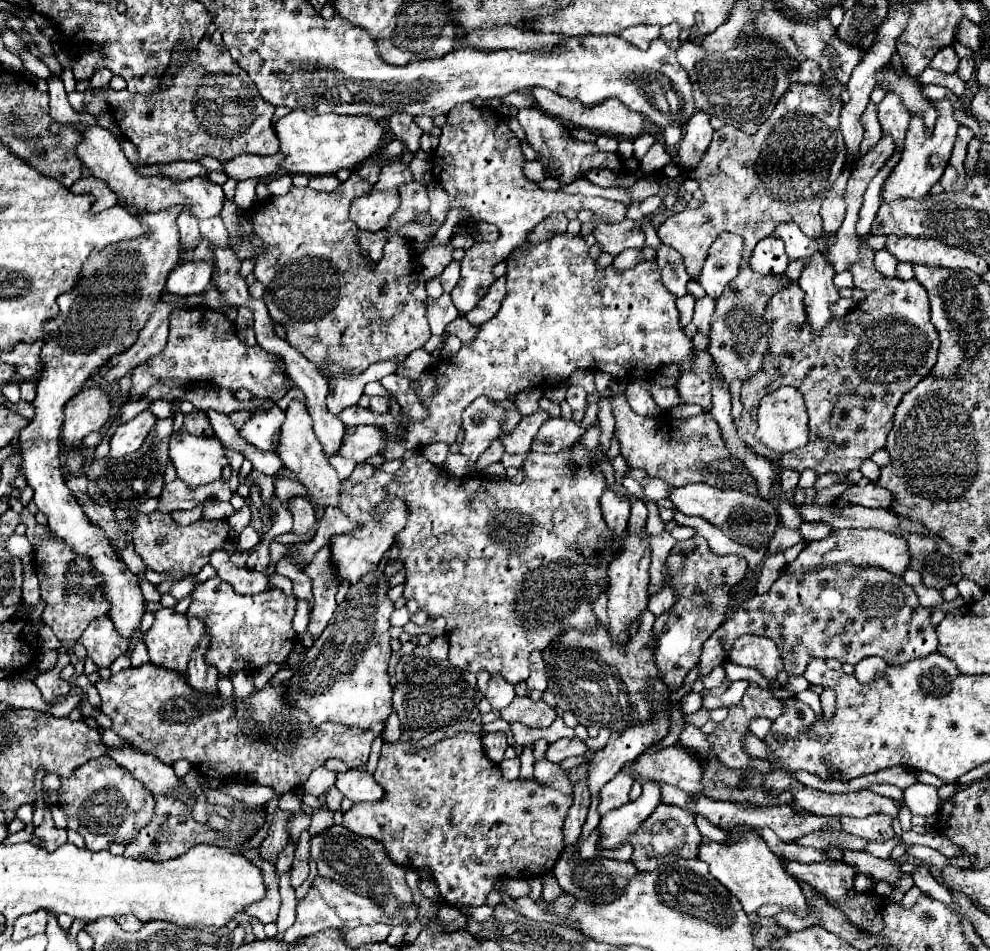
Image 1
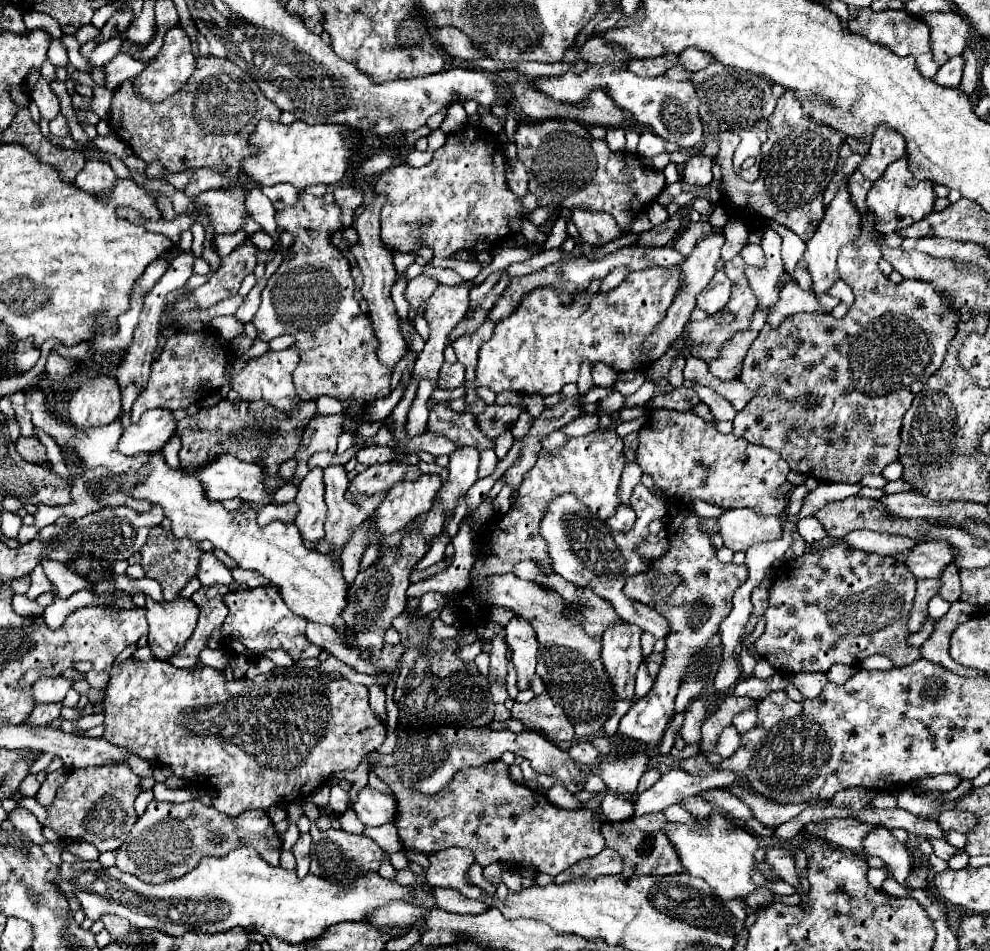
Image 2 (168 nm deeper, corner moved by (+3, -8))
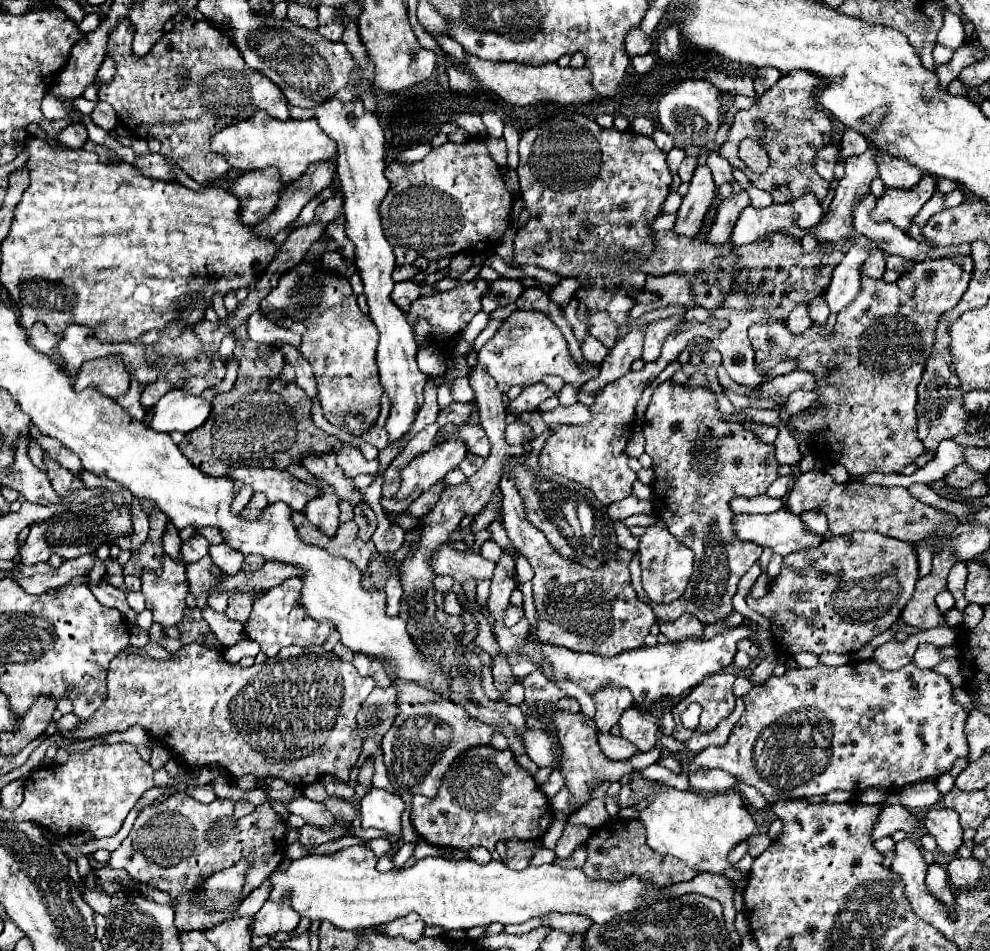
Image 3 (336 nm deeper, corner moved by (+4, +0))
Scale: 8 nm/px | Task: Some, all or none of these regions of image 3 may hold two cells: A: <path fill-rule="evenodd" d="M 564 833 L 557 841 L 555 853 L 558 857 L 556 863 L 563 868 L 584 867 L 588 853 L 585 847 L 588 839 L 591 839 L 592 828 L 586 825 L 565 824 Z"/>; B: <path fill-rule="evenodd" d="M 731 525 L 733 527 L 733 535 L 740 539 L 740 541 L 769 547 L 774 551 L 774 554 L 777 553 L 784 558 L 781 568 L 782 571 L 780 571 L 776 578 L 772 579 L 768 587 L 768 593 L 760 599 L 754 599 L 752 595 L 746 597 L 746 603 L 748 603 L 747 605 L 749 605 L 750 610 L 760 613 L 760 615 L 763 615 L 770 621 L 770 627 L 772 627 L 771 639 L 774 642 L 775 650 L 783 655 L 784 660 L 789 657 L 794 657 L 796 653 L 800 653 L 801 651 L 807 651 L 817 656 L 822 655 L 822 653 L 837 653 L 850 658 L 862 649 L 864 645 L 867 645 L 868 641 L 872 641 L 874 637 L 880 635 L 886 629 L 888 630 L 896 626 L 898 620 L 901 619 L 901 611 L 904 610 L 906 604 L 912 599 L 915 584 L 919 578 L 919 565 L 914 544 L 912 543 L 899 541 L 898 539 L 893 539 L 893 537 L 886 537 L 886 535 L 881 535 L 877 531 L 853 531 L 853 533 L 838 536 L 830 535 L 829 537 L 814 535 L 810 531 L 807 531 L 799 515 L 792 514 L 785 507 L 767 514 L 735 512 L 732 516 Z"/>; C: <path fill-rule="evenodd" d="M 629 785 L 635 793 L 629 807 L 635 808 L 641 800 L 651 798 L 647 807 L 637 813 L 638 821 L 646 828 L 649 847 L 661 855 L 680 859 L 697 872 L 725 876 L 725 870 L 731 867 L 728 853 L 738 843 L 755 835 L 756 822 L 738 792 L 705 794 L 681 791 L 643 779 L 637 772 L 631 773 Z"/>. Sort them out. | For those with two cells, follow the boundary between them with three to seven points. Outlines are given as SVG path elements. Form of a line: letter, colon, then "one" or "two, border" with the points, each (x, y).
A: two, border (584, 846), (580, 845), (567, 858), (558, 859)
B: two, border (826, 537), (814, 546), (801, 547), (783, 556)
C: one

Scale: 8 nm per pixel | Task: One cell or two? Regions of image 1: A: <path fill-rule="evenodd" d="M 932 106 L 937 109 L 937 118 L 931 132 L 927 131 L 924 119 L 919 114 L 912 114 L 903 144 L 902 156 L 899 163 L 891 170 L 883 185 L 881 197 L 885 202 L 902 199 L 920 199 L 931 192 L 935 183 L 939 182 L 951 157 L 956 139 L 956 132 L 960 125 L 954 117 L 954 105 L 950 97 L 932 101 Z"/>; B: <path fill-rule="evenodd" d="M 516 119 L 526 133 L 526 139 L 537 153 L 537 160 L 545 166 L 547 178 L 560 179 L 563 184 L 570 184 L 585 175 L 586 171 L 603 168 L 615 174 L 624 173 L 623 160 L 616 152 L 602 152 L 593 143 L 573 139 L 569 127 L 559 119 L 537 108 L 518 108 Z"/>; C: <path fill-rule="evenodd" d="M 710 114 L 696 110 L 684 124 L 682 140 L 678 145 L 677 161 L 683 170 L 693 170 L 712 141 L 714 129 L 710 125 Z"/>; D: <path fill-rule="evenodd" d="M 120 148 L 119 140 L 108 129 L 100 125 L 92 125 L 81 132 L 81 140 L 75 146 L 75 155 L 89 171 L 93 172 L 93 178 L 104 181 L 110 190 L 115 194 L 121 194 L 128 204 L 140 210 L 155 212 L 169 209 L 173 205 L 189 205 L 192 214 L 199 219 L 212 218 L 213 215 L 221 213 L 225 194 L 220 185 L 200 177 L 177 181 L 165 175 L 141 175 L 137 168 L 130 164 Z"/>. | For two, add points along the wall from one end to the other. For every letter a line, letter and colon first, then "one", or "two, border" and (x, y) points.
A: one
B: one
C: one
D: one

